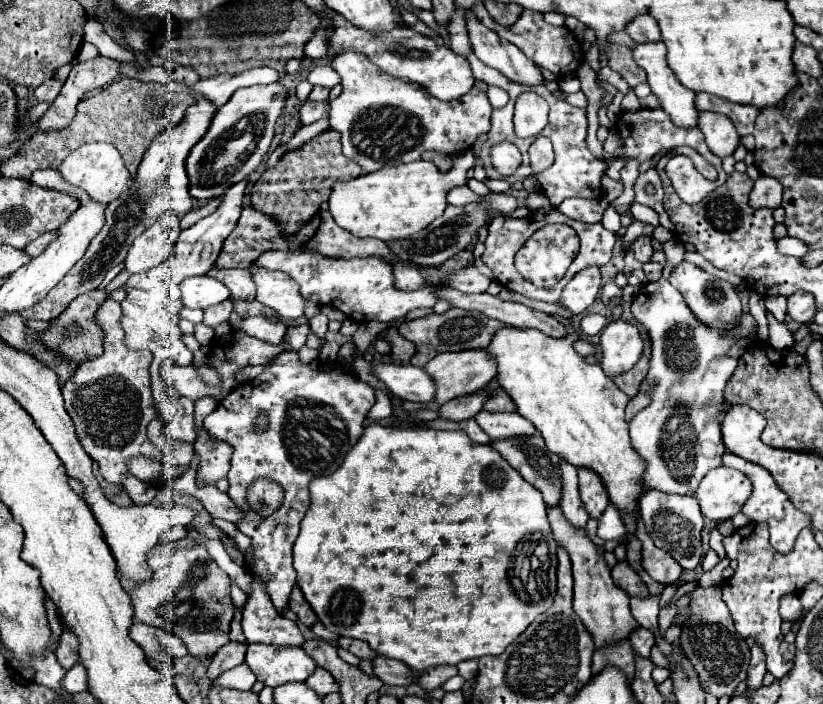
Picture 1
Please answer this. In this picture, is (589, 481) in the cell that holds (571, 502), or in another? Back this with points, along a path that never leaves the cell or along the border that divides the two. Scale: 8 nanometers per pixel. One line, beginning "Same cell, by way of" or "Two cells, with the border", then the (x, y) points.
Two cells, with the border (577, 468), (580, 497), (582, 498), (582, 503), (584, 504), (584, 507), (586, 508), (589, 517)

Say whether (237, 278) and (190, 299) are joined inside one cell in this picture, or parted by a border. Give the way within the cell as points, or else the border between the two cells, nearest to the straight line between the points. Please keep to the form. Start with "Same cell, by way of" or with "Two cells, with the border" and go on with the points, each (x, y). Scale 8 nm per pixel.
Two cells, with the border (207, 274), (208, 277), (213, 277), (214, 279), (216, 279), (216, 281), (221, 281), (224, 285), (226, 285), (226, 287), (230, 290), (231, 296)

